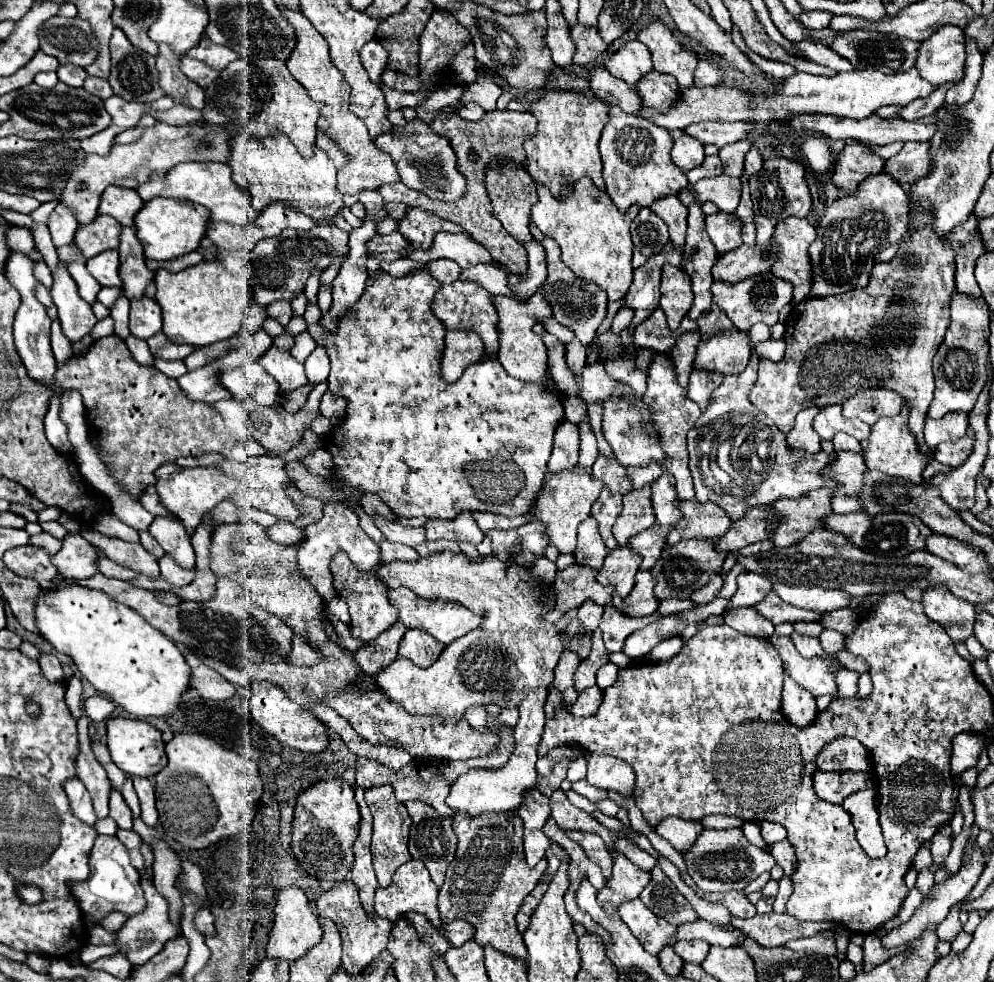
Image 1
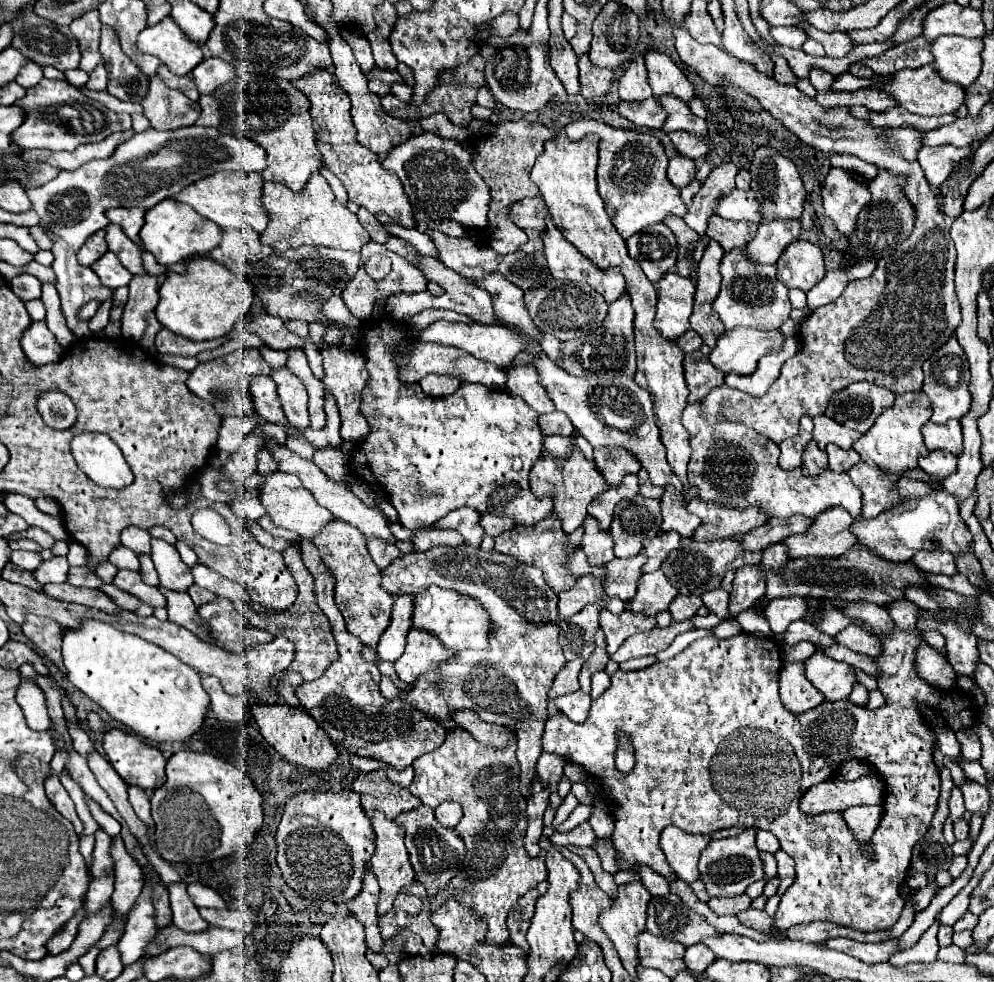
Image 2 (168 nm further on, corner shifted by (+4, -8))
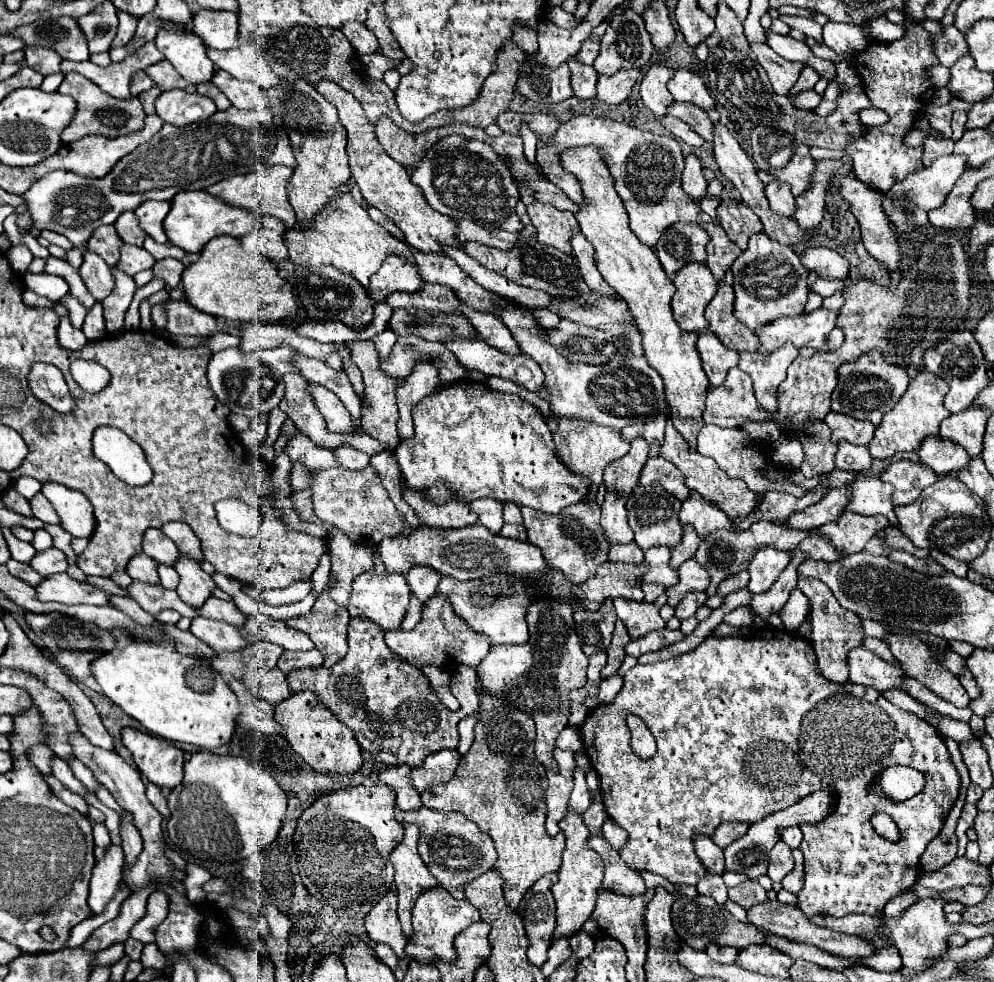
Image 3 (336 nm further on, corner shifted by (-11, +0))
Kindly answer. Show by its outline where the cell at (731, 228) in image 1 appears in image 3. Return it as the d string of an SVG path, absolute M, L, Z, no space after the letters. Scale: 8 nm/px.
M727 270L719 282L715 298L707 304L705 310L711 332L715 332L719 340L727 344L727 348L733 348L737 352L757 352L757 336L745 324L739 324L739 320L733 316L733 298L733 276L731 270Z

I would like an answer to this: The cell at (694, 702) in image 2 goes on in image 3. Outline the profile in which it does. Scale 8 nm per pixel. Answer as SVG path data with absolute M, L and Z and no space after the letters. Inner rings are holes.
M763 628L763 630L757 630L755 634L751 634L751 636L715 636L715 634L711 634L711 636L707 636L695 650L691 650L691 652L685 652L685 654L681 654L681 656L677 656L677 658L673 658L673 660L667 660L667 662L655 662L655 664L637 664L637 666L633 666L629 672L625 672L625 676L623 676L623 688L621 688L621 692L617 694L617 698L613 700L613 704L601 704L601 706L597 706L595 710L591 710L589 712L589 716L587 716L587 720L581 724L581 736L583 736L583 746L585 746L585 754L589 756L589 760L591 760L591 766L593 766L593 770L599 774L599 778L601 778L601 794L603 794L603 804L605 804L605 810L607 810L607 814L609 814L609 818L613 818L621 828L625 828L627 832L629 832L629 842L623 846L623 850L619 852L621 854L621 858L625 860L625 864L629 866L629 868L633 868L633 870L651 870L651 872L657 872L657 874L661 874L663 878L667 878L671 884L691 884L691 886L695 886L703 876L705 876L705 866L697 860L697 854L695 854L695 848L693 848L693 834L695 832L701 832L701 834L713 834L713 830L719 826L719 822L727 822L727 820L731 820L731 822L749 822L749 824L753 824L753 822L759 822L759 820L763 820L765 816L769 816L769 814L773 814L773 812L777 812L777 810L785 810L785 808L789 808L791 804L795 804L795 802L799 802L799 800L803 800L807 794L811 794L811 792L815 792L815 790L821 790L821 788L827 788L827 790L831 790L831 792L835 792L837 794L837 804L835 804L835 808L831 810L831 814L825 818L825 820L821 820L819 824L799 824L799 828L801 828L801 832L803 832L803 842L801 842L801 852L805 854L805 884L803 884L803 888L801 888L801 892L797 894L797 908L807 916L807 918L811 918L811 916L815 916L815 914L827 914L827 916L835 916L835 918L839 918L839 916L847 916L847 914L869 914L869 916L879 916L881 912L883 912L883 906L891 900L891 898L895 898L895 896L899 896L899 894L903 894L903 892L907 892L907 890L911 890L915 884L917 884L917 878L919 878L919 858L921 858L921 854L925 852L925 848L927 848L927 844L939 834L939 830L941 830L941 826L943 826L943 822L945 822L945 818L947 818L947 814L951 812L951 808L953 808L953 804L955 804L955 800L957 800L957 794L959 794L959 774L957 774L957 770L955 770L955 766L953 766L953 762L951 762L951 756L949 756L949 752L947 752L947 746L945 746L945 742L943 742L943 738L937 734L937 730L931 726L931 724L927 724L925 720L919 720L919 716L915 716L915 714L911 714L911 712L907 712L907 710L901 710L901 708L895 708L895 710L883 710L883 712L887 712L887 716L891 716L891 740L887 740L887 748L883 748L883 756L879 756L879 760L867 760L867 756L863 756L863 752L867 752L867 748L863 748L863 732L867 732L867 724L871 724L871 712L867 712L867 710L863 710L863 708L867 708L867 700L863 700L863 696L857 696L857 686L855 684L849 684L849 682L845 682L845 684L831 684L831 682L825 682L819 674L817 674L817 668L815 668L815 652L813 652L813 648L811 648L811 642L807 640L807 638L803 638L803 636L799 636L799 634L795 634L795 632L787 632L787 630L775 630L775 628ZM831 700L835 700L835 708L839 708L839 716L843 716L843 724L847 724L847 732L839 732L839 736L851 736L851 740L847 740L847 744L855 744L855 748L851 748L851 752L819 752L819 756L815 756L815 760L803 760L803 756L807 756L807 748L803 748L803 740L799 740L799 736L803 736L803 716L807 716L807 712L815 712L815 708L827 708L827 704L831 704ZM627 714L635 714L635 716L639 716L647 726L649 726L649 730L651 730L651 734L655 736L655 740L657 740L657 754L653 756L653 758L649 758L649 760L639 760L633 752L631 752L631 748L629 748L629 730L627 730L627 724L625 724L625 716ZM895 764L901 764L901 766L911 766L911 768L915 768L915 770L919 770L923 776L925 776L925 786L923 786L923 792L919 792L919 794L915 794L913 798L909 798L909 800L905 800L905 802L891 802L889 798L885 798L883 794L881 794L881 790L879 790L879 786L875 784L877 782L877 778L879 778L879 772L883 770L883 768L887 768L887 766L895 766ZM877 812L887 812L891 818L893 818L893 822L897 824L897 828L899 828L899 840L897 842L889 842L887 838L883 838L883 836L879 836L877 832L875 832L875 828L871 826L871 816L873 814L877 814Z

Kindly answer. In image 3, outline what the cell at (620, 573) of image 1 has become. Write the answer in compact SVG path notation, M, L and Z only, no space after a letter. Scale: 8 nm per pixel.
M655 546L651 550L645 552L643 564L647 564L647 574L643 574L643 582L653 582L653 584L663 584L663 586L671 586L677 582L677 572L669 566L669 558L671 558L671 548L669 546Z

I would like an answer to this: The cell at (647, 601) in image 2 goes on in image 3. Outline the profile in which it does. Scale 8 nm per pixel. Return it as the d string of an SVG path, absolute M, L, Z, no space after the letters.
M693 558L683 562L679 568L679 582L675 586L669 586L665 588L665 594L667 594L667 604L671 608L675 608L679 604L679 600L691 592L691 590L705 590L709 586L709 574L707 570L703 570Z

